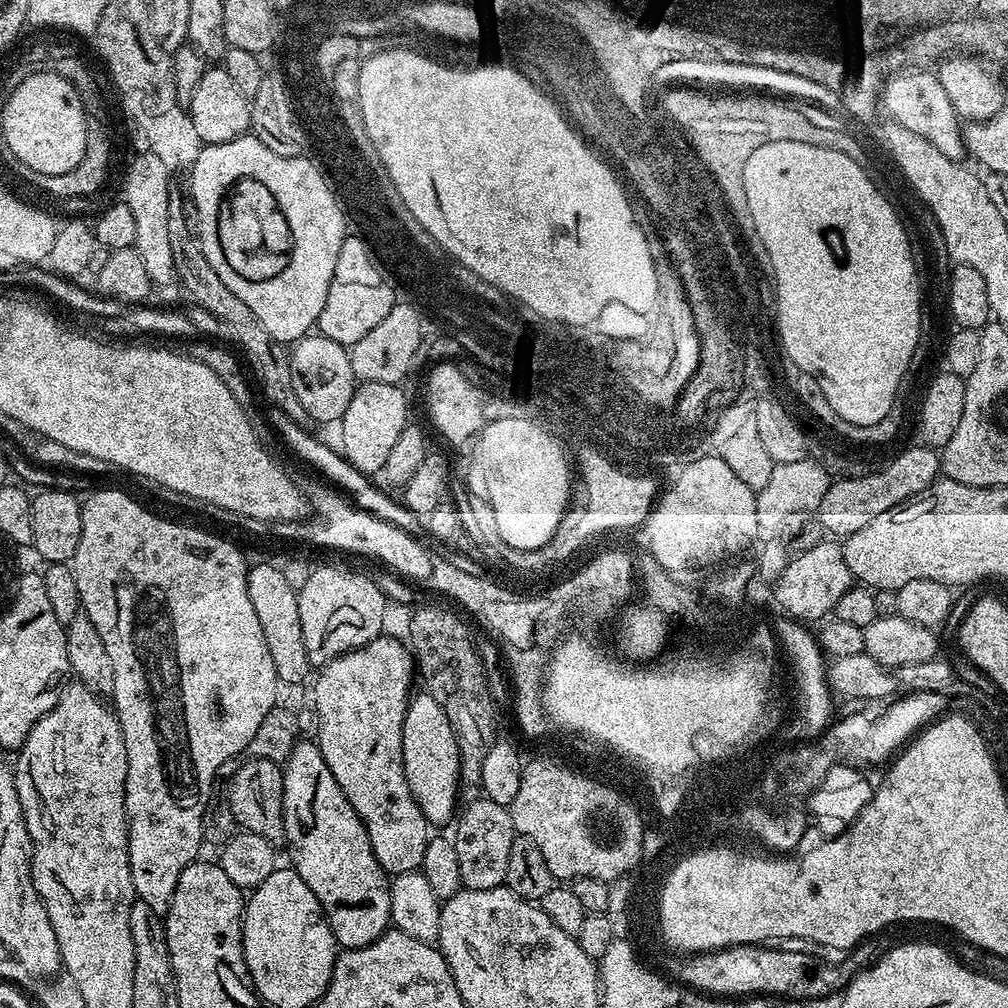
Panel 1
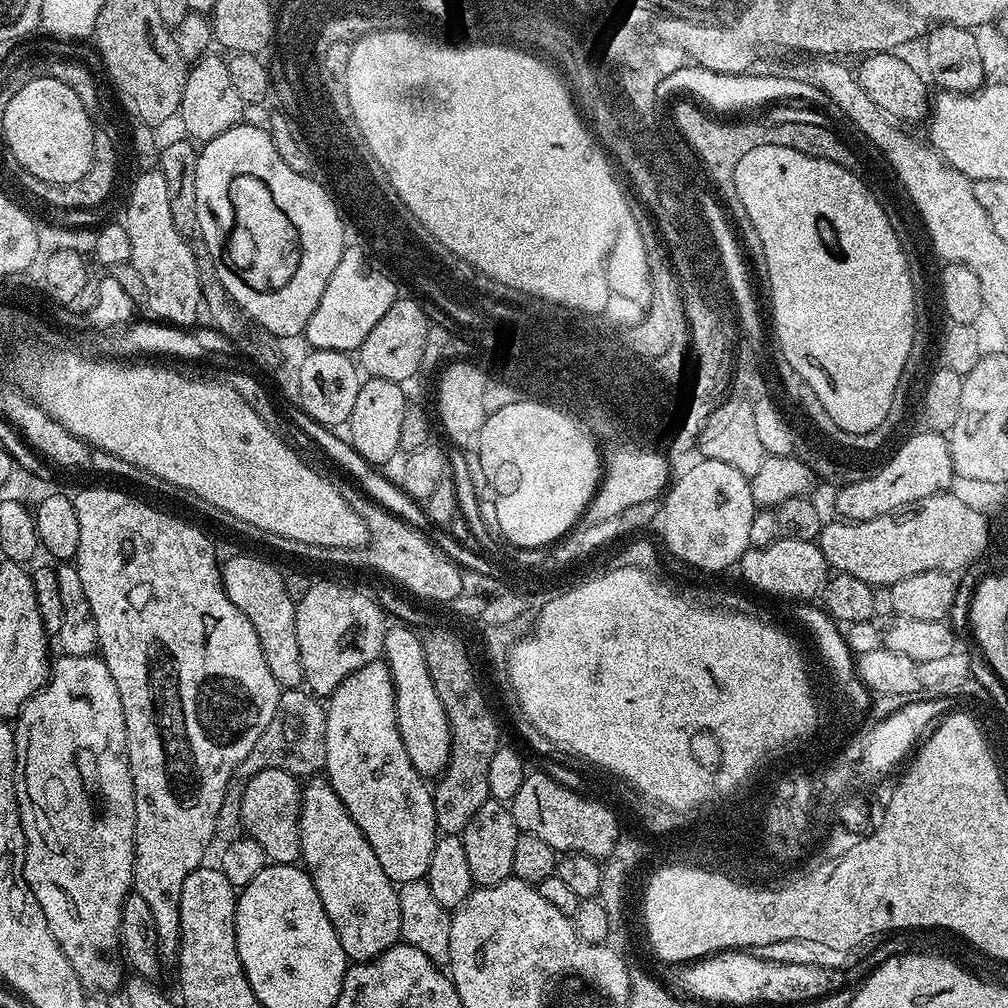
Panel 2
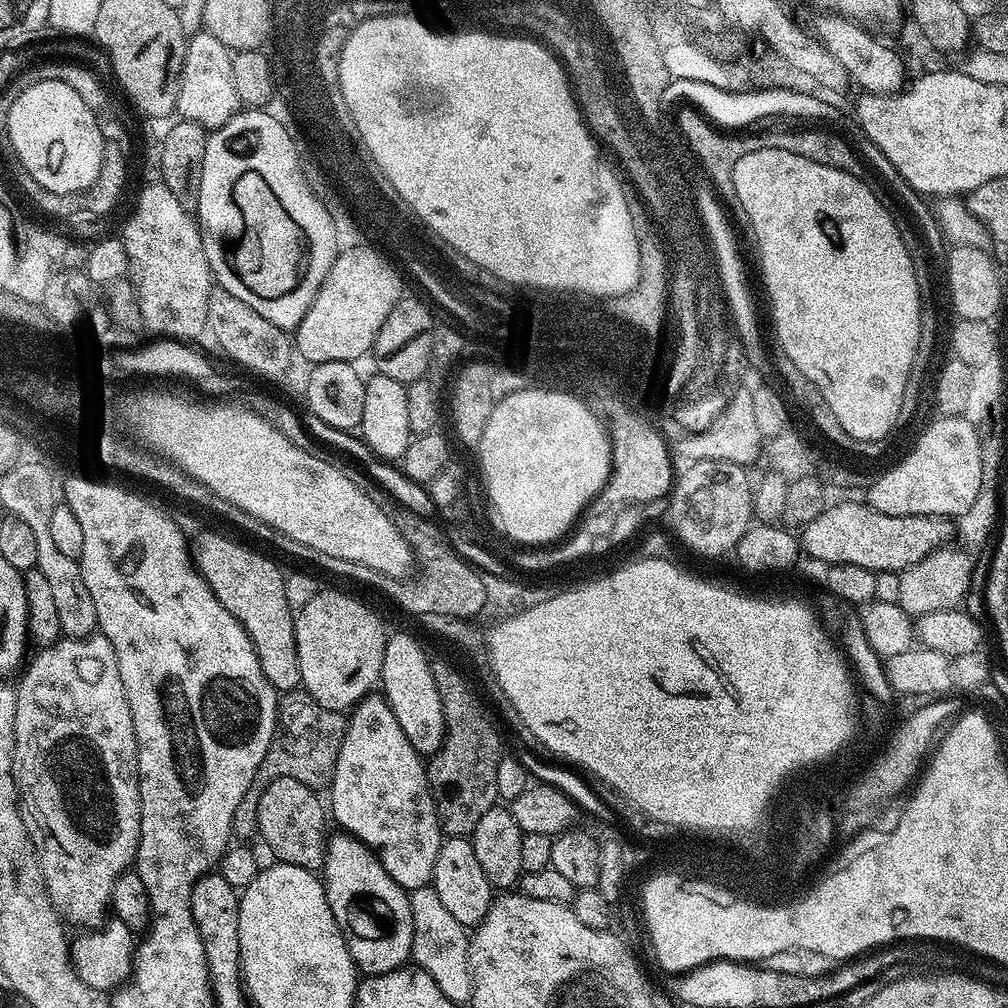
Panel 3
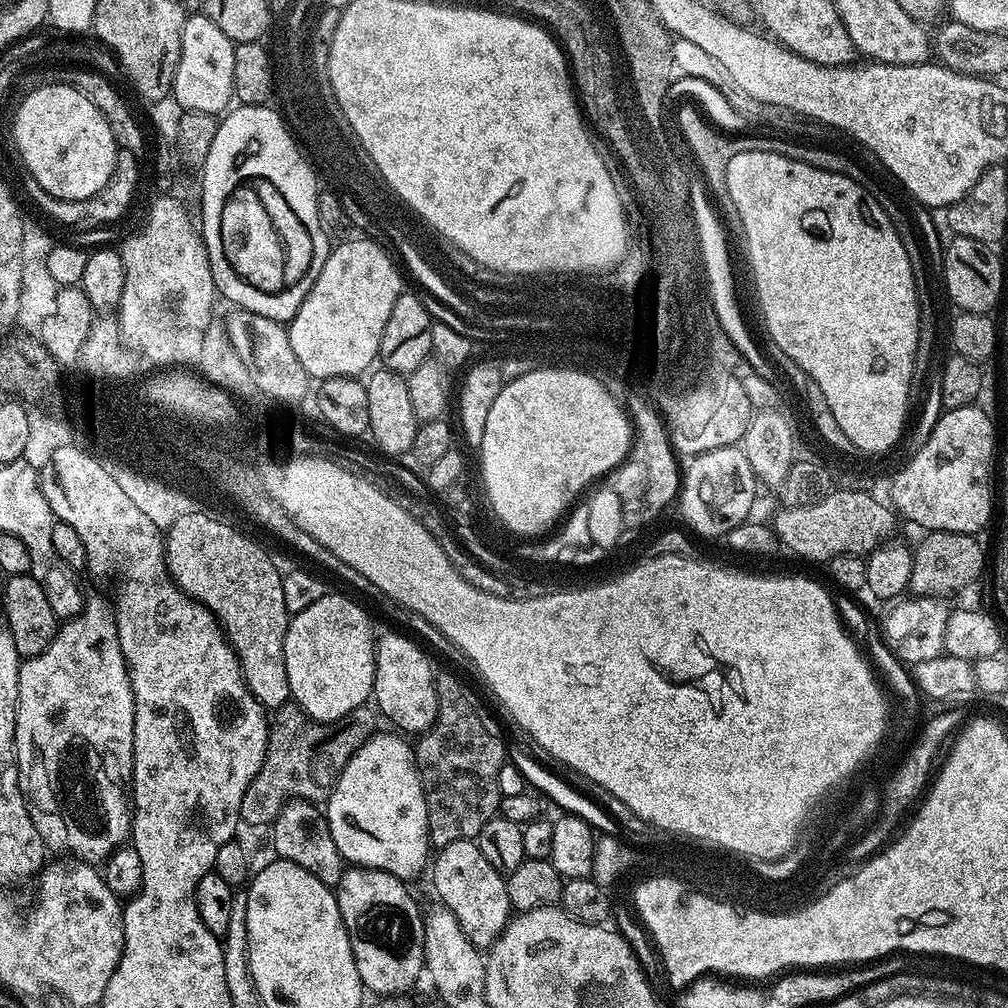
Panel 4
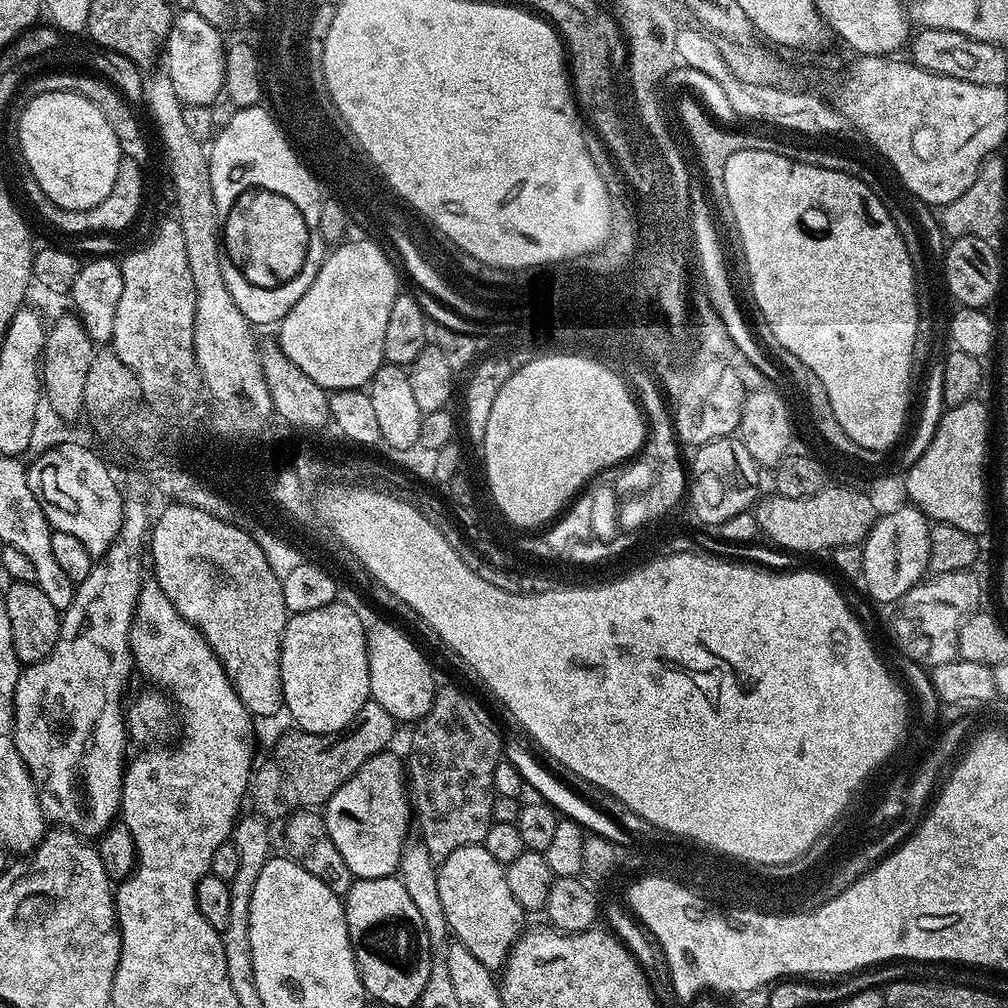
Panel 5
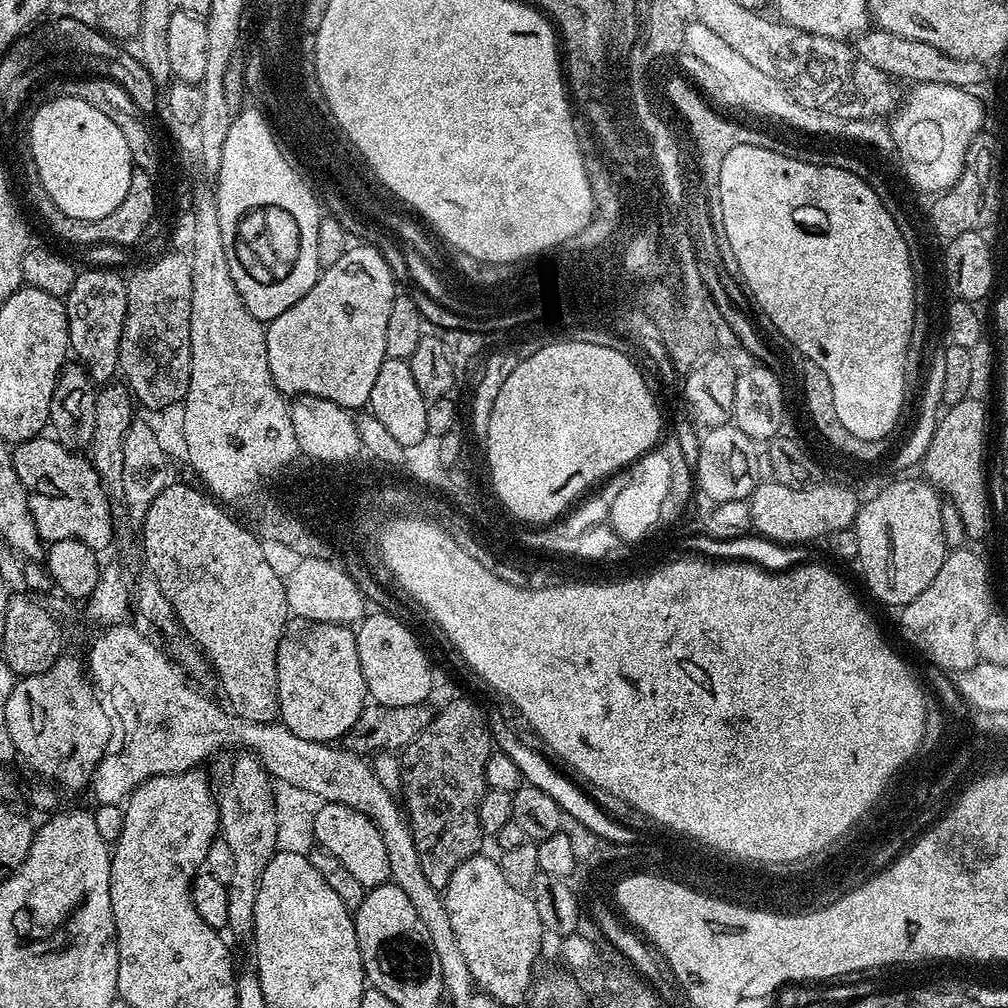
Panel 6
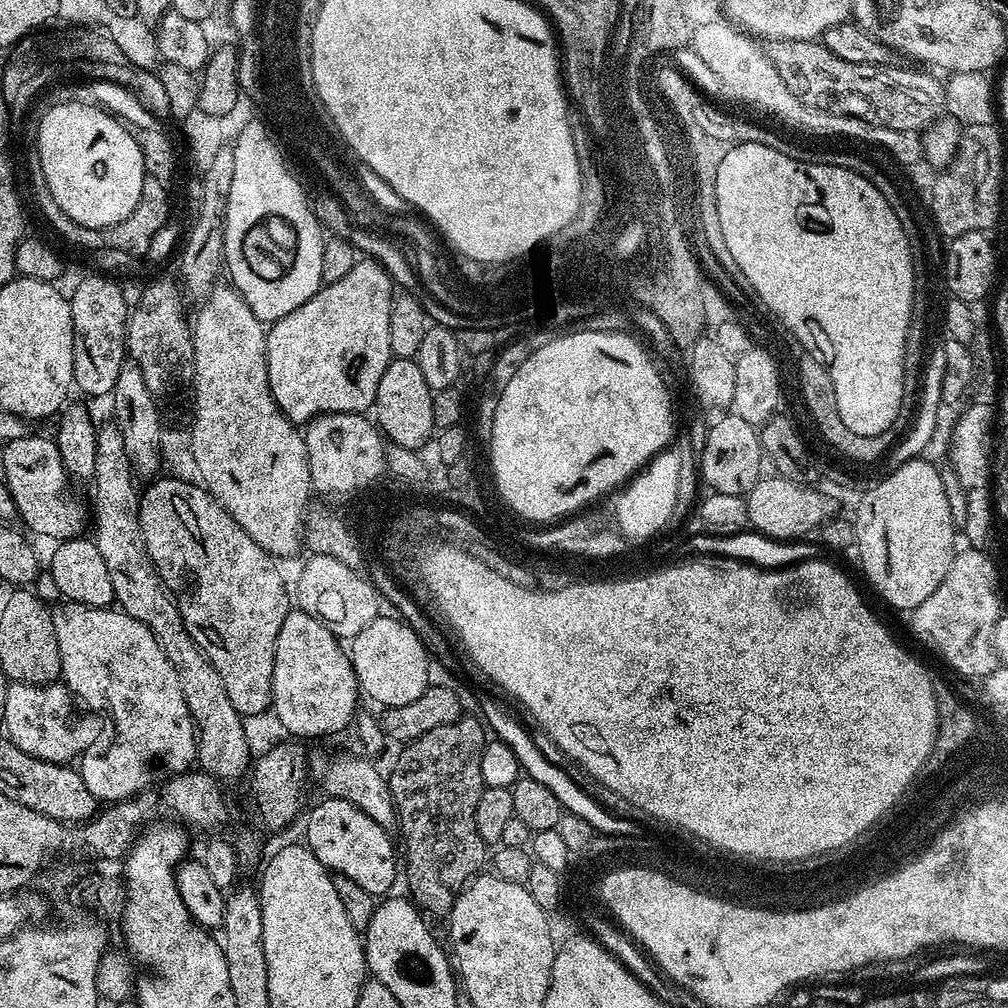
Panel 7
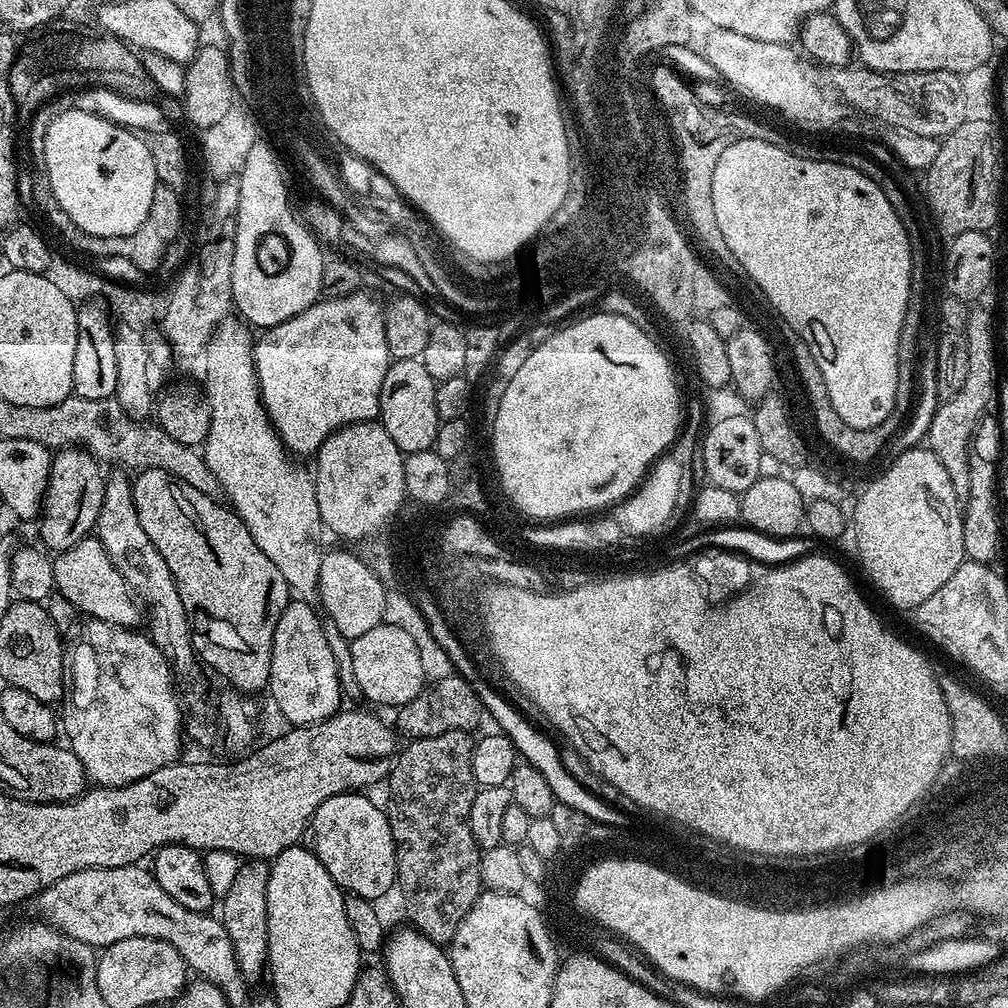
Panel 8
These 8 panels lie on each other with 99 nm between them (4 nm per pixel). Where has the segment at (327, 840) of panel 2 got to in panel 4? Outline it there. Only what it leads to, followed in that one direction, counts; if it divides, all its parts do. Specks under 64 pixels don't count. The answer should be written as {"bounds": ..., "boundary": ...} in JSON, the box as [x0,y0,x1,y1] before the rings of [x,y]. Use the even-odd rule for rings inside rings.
{"bounds":[334,866,424,998],"boundary":[[[348,866],[334,889],[338,910],[342,914],[342,922],[350,938],[354,962],[358,966],[358,974],[365,989],[369,993],[377,992],[375,995],[380,998],[407,993],[407,988],[414,987],[416,979],[424,972],[424,918],[422,908],[416,905],[416,900],[408,893],[408,888],[409,885],[405,881],[390,875],[389,872]]]}

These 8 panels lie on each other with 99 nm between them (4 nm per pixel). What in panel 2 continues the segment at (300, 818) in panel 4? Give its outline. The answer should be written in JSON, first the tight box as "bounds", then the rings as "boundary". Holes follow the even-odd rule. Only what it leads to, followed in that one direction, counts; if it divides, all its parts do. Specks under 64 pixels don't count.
{"bounds":[238,766,301,864],"boundary":[[[282,766],[264,768],[244,784],[238,803],[243,831],[267,854],[274,864],[296,864],[300,860],[301,781]]]}

